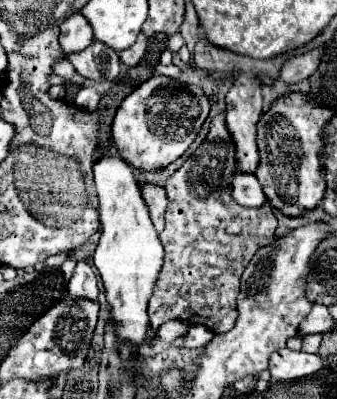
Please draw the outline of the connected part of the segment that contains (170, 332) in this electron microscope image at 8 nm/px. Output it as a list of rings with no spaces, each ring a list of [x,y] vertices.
[[[166,322],[166,324],[158,330],[158,336],[160,336],[160,340],[164,340],[164,342],[174,342],[174,340],[182,338],[186,332],[188,332],[188,326],[186,326],[186,324],[182,324],[182,322]]]

